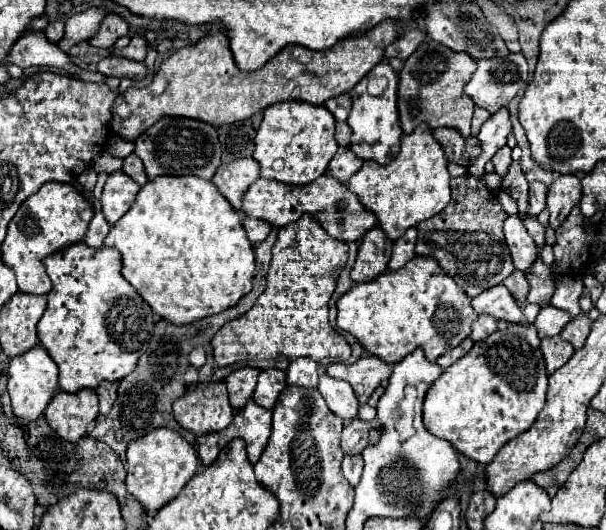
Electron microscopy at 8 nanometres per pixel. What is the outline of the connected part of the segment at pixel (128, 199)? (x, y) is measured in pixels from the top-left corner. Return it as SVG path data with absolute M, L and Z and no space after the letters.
M122 171L108 175L100 203L102 203L102 213L110 225L114 225L132 207L138 191L140 185L134 183Z

